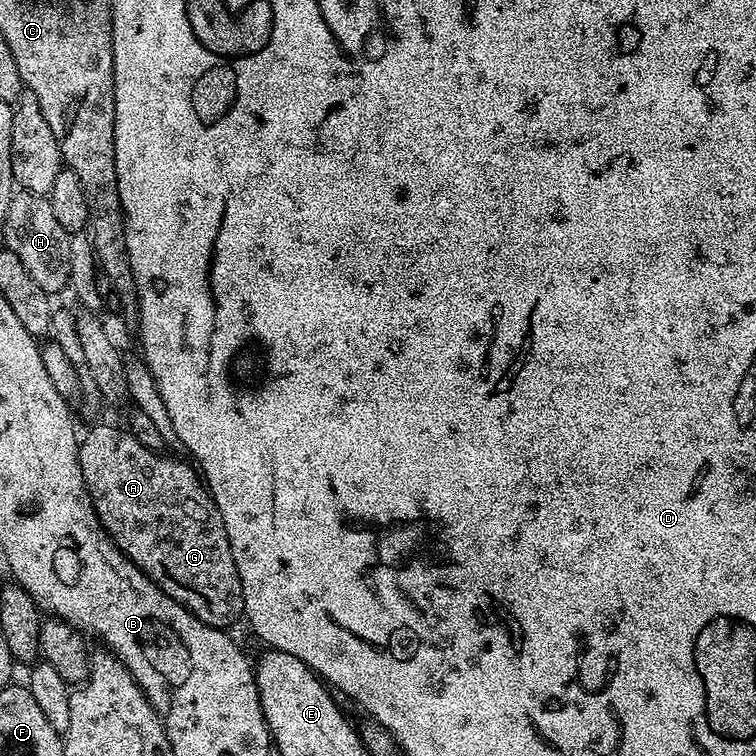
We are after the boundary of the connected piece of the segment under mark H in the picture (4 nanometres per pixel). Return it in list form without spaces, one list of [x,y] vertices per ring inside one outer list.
[[[17,191],[12,197],[12,205],[6,214],[6,226],[2,229],[3,243],[22,261],[22,266],[30,270],[30,278],[42,286],[49,294],[65,291],[70,278],[70,242],[72,236],[62,230],[47,197],[33,192]]]

